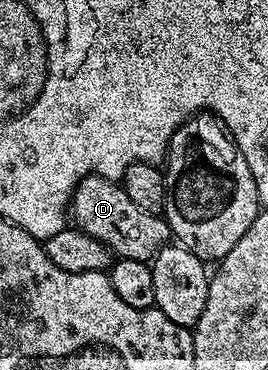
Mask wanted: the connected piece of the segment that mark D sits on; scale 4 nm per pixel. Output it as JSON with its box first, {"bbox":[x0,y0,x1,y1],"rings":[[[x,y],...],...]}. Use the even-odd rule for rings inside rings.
{"bbox":[70,176,173,261],"rings":[[[87,176],[78,182],[72,192],[70,216],[75,227],[101,240],[113,257],[121,260],[134,258],[151,261],[173,239],[172,230],[163,215],[155,216],[146,214],[146,210],[138,210],[119,183],[101,176]]]}

